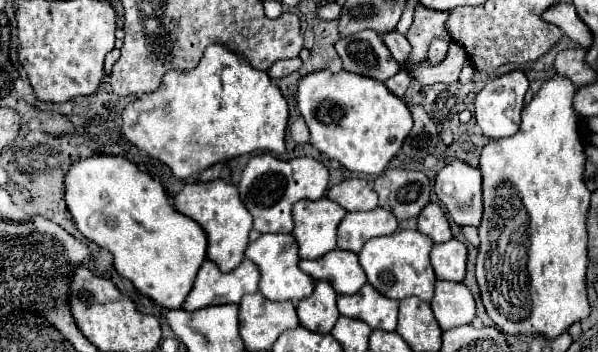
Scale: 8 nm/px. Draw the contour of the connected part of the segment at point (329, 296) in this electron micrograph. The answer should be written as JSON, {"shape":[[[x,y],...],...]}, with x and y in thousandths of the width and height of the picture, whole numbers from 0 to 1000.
{"shape":[[[530,798],[523,832],[497,861],[503,923],[527,946],[550,946],[567,901],[560,849],[564,832],[550,810],[550,798]]]}

